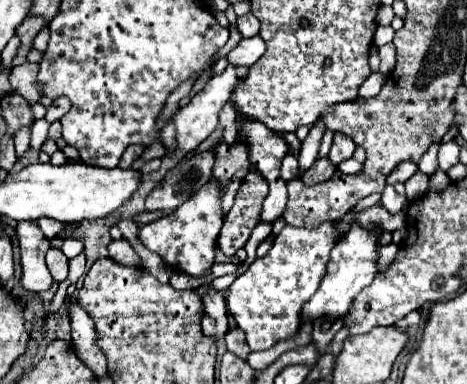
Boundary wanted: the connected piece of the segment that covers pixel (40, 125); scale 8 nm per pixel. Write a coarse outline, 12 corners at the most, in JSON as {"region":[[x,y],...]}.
{"region":[[44,119],[34,121],[30,147],[40,151],[48,137],[48,125]]}

